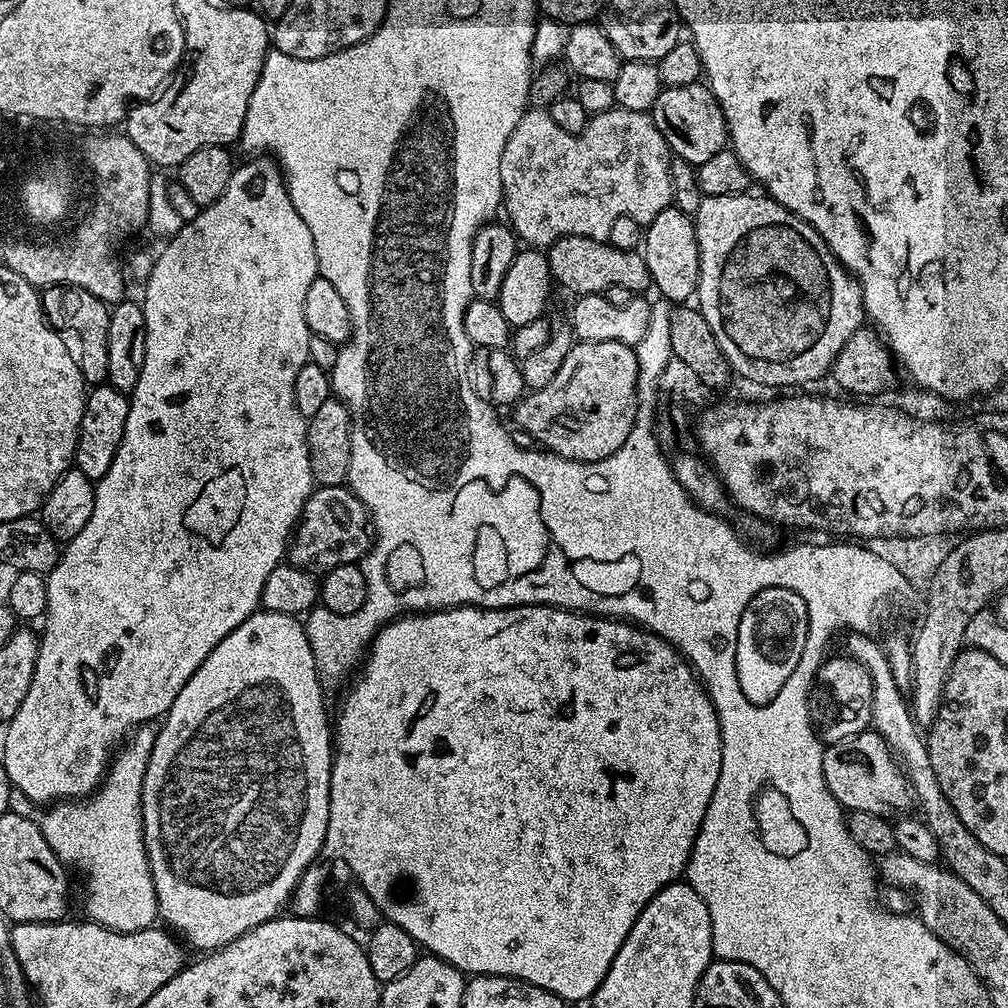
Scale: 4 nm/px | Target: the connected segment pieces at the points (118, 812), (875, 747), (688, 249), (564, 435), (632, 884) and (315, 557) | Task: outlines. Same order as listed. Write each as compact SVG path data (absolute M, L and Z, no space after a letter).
M155 723L139 725L111 757L100 787L91 796L85 800L73 798L53 803L38 816L42 838L46 838L50 850L54 850L64 865L72 867L73 864L84 875L84 884L88 887L84 896L87 919L114 932L142 931L153 927L158 920L140 809L142 782L157 731Z
M865 730L844 741L827 745L822 758L822 774L826 778L826 786L830 794L834 794L836 801L846 810L884 816L886 812L884 808L893 808L896 814L900 814L911 809L908 807L913 807L912 785L909 784L907 776L904 775L904 769L892 749L875 730Z
M675 206L662 210L646 226L642 241L642 255L652 275L657 292L669 302L688 302L696 296L696 283L700 277L700 255L696 237L696 221L689 213Z
M577 341L553 381L516 402L512 410L515 425L530 433L537 445L564 460L606 460L623 446L635 424L639 373L637 354L631 345Z
M519 604L519 606L517 606L517 607L516 607L516 608L478 608L478 607L475 607L475 606L465 606L465 607L463 607L463 608L445 608L445 609L444 609L444 611L443 611L443 612L426 612L426 613L423 613L423 614L405 614L405 615L403 615L403 616L401 616L401 617L400 617L400 619L398 619L398 620L392 620L392 621L391 621L391 622L390 622L390 623L389 623L389 624L385 624L385 625L384 625L384 627L383 627L383 628L381 628L381 629L380 629L380 631L379 631L379 632L377 632L377 633L376 633L376 635L375 635L375 636L373 636L373 638L372 638L372 643L371 643L371 645L370 645L370 647L369 647L369 649L368 649L368 651L367 651L367 653L366 653L366 659L365 659L365 660L364 660L364 661L363 661L363 664L362 664L362 667L361 667L361 668L360 668L360 669L359 669L359 672L360 672L360 677L358 677L358 678L357 678L357 680L356 680L356 685L354 685L354 686L353 686L353 688L352 688L352 689L350 689L350 690L349 690L349 692L348 692L348 697L346 697L346 698L345 698L345 700L344 700L344 701L342 701L342 702L341 702L341 704L340 704L340 713L338 713L338 714L337 714L337 716L336 716L336 713L335 713L335 716L334 716L334 755L333 755L333 758L332 758L332 773L331 773L331 774L330 774L330 810L329 810L329 811L328 811L328 829L327 829L327 830L326 830L326 838L325 838L325 839L324 839L324 848L325 848L325 849L327 849L327 851L329 851L329 850L330 850L330 851L332 851L332 852L333 852L333 854L334 854L334 855L336 855L336 856L337 856L337 858L338 858L338 859L340 859L340 860L341 860L341 862L342 862L342 863L344 863L344 864L345 864L345 866L346 866L346 867L348 867L348 868L349 868L349 870L350 870L350 871L352 871L352 876L353 876L353 878L354 878L354 879L356 879L356 880L357 880L357 882L358 882L358 883L360 883L360 884L357 884L357 885L358 885L358 886L359 886L359 889L360 889L360 890L361 890L361 891L363 891L363 892L364 892L364 893L366 893L366 895L367 895L367 896L368 896L368 897L369 897L369 898L371 898L371 899L372 899L372 901L373 901L373 902L374 902L374 906L375 906L375 907L376 907L376 911L377 911L377 913L379 913L379 915L380 915L380 916L381 916L381 917L383 917L383 919L384 919L384 920L385 920L385 921L387 921L387 923L389 923L389 924L393 924L393 925L394 925L394 926L402 926L402 930L406 930L406 934L410 934L410 938L414 938L414 939L415 939L415 940L416 940L416 943L417 943L417 945L419 945L419 947L420 947L420 948L421 948L421 949L423 949L423 951L424 951L424 952L425 952L425 953L428 953L428 954L431 954L431 955L433 955L433 956L437 956L437 957L438 957L438 959L440 959L440 960L445 960L445 961L446 961L446 962L450 962L450 963L451 963L451 964L453 964L453 966L454 966L454 967L455 967L455 968L457 968L457 969L458 969L458 970L459 970L459 972L462 972L462 973L465 973L465 974L471 974L471 975L472 975L472 976L508 976L508 977L509 977L509 978L510 978L510 979L511 979L511 980L523 980L523 981L524 981L524 983L526 983L526 984L533 984L533 985L534 985L534 986L538 986L538 987L539 987L539 988L541 988L541 989L542 989L542 990L546 990L546 991L547 991L547 992L549 992L549 993L550 993L550 994L554 994L554 995L555 995L555 996L556 996L556 997L558 997L558 998L559 998L559 999L560 999L560 1000L563 1000L563 1001L565 1001L565 1002L571 1002L571 1000L584 1000L584 1001L587 1001L587 1000L588 1000L588 999L589 999L589 998L590 998L590 997L591 997L591 996L592 996L592 995L593 995L593 994L594 994L594 993L596 993L596 991L597 991L597 990L598 990L598 986L599 986L599 985L600 985L600 983L602 983L602 981L603 981L603 980L604 980L604 979L605 979L605 978L606 978L606 974L607 974L607 973L608 973L608 971L609 971L609 970L610 970L610 966L611 966L611 965L612 965L612 963L613 963L613 962L614 962L614 958L615 958L615 957L616 957L616 955L617 955L617 954L618 954L618 950L622 950L622 942L626 942L626 934L630 934L630 930L631 930L631 929L632 929L632 927L633 927L633 926L634 926L634 922L638 922L638 914L642 914L642 910L643 910L643 909L644 909L644 908L645 908L645 906L646 906L646 905L647 905L647 904L649 904L649 903L650 903L650 902L651 902L651 900L652 900L652 899L653 899L653 898L654 898L654 894L658 894L658 893L659 893L659 892L661 892L661 891L662 891L662 889L664 889L664 888L665 888L665 886L667 886L667 885L668 885L668 884L674 884L674 883L677 883L677 881L679 881L679 880L680 880L680 879L681 879L681 877L683 877L683 876L684 876L684 875L685 875L685 872L686 872L686 869L687 869L687 867L688 867L688 859L689 859L689 858L690 858L690 854L691 854L691 853L692 853L692 847L693 847L693 846L694 846L694 842L695 842L695 841L696 841L696 835L697 835L697 834L698 834L698 830L699 830L699 829L700 829L700 823L701 823L701 822L702 822L702 818L703 818L703 817L704 817L704 815L705 815L705 814L706 814L706 806L710 806L710 798L711 798L711 797L712 797L712 795L713 795L713 794L714 794L714 786L718 786L718 774L722 774L722 738L721 738L721 737L720 737L720 723L719 723L719 722L718 722L718 714L717 714L717 713L716 713L716 711L715 711L715 710L714 710L714 706L713 706L713 705L712 705L712 699L711 699L711 698L709 698L709 697L708 697L708 691L707 691L707 690L706 690L706 689L704 689L704 685L703 685L703 683L701 683L701 681L700 681L700 680L699 680L699 679L698 679L698 677L697 677L697 675L696 675L696 673L695 673L695 672L693 672L693 671L692 671L692 665L691 665L691 664L689 664L689 663L688 663L688 661L687 661L687 660L685 660L685 659L684 659L684 656L683 656L683 654L681 654L681 653L680 653L680 649L678 649L678 648L676 648L676 647L675 647L675 646L673 646L673 644L668 644L668 643L667 643L667 641L665 641L665 640L664 640L664 639L662 639L662 637L661 637L661 636L656 636L656 635L655 635L655 634L654 634L654 633L652 633L652 632L650 632L650 631L648 631L648 629L646 629L646 628L642 628L642 627L639 627L639 626L637 626L637 625L635 625L635 624L633 624L633 623L631 623L631 622L629 622L629 621L627 621L627 620L618 620L618 619L615 619L615 618L609 618L609 617L607 617L607 616L594 616L594 615L591 615L591 614L585 614L585 613L582 613L582 612L569 612L569 611L568 611L568 609L566 609L566 608L549 608L549 607L548 607L548 605L547 605L547 604Z
M326 485L317 487L305 502L295 529L290 537L290 543L286 553L287 563L304 572L311 574L323 574L334 570L334 566L346 566L355 564L370 547L370 517L368 508L352 493L352 489L341 485Z

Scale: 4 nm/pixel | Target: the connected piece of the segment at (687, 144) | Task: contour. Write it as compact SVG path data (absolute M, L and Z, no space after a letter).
M697 82L673 88L661 87L650 115L654 126L662 130L662 138L666 138L673 157L690 162L693 166L714 158L714 154L718 154L729 143L722 106L718 98L714 98L707 83Z

